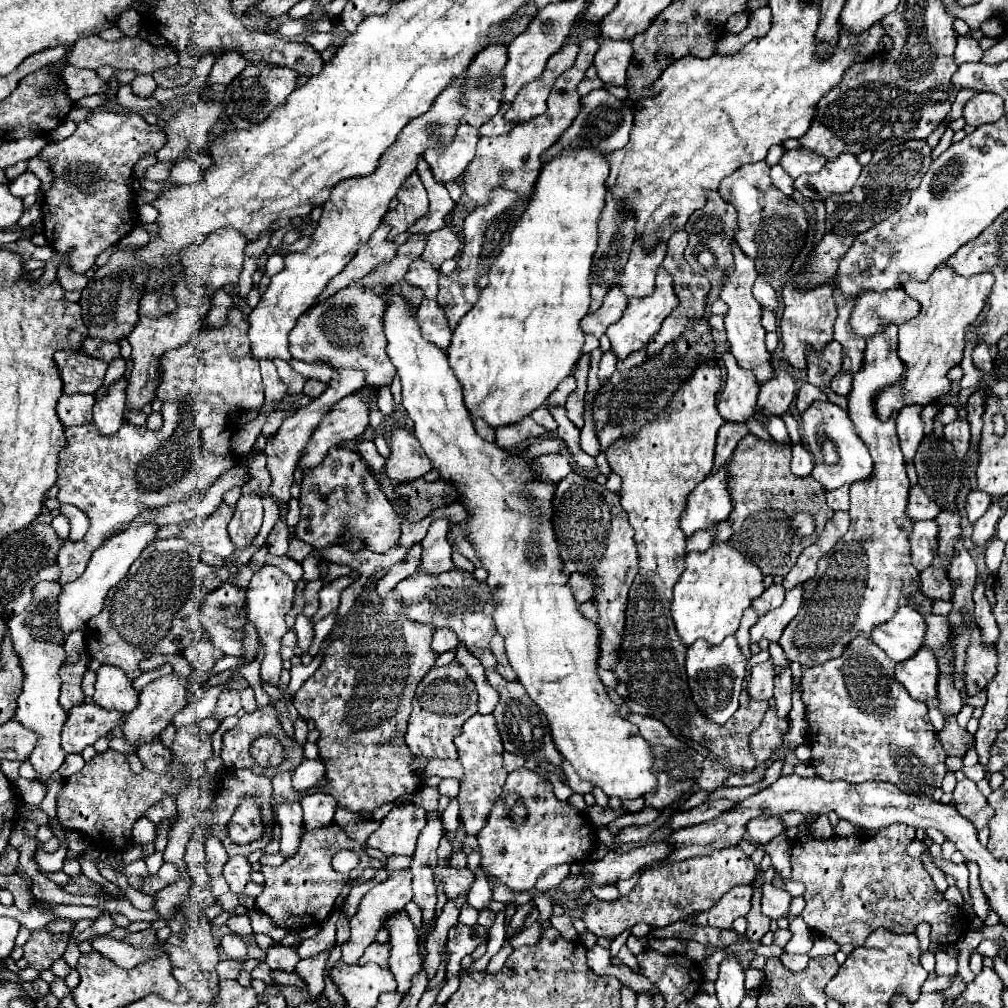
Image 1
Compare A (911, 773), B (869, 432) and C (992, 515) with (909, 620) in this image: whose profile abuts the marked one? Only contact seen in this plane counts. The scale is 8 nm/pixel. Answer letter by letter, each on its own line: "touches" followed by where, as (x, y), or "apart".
A: touches (883, 649)
B: touches (893, 616)
C: apart

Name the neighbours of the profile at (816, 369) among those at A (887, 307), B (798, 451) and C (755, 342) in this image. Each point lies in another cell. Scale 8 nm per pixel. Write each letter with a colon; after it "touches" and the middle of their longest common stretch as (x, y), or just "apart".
A: apart
B: apart
C: apart

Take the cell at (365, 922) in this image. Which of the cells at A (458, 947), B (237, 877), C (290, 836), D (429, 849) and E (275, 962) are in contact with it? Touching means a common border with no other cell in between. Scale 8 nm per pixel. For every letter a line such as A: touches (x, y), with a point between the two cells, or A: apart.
A: apart
B: apart
C: apart
D: touches (411, 883)
E: apart

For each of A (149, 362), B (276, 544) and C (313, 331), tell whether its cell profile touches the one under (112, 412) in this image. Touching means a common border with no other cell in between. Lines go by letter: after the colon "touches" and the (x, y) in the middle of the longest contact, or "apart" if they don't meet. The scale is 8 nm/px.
A: touches (126, 393)
B: apart
C: apart

